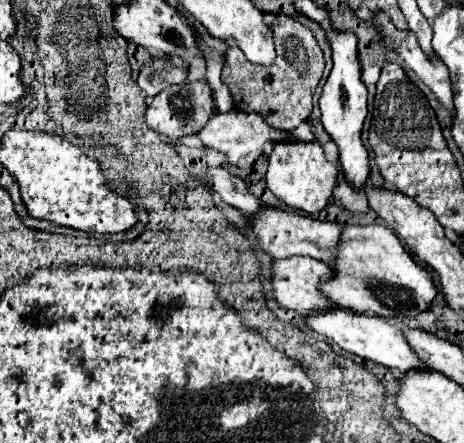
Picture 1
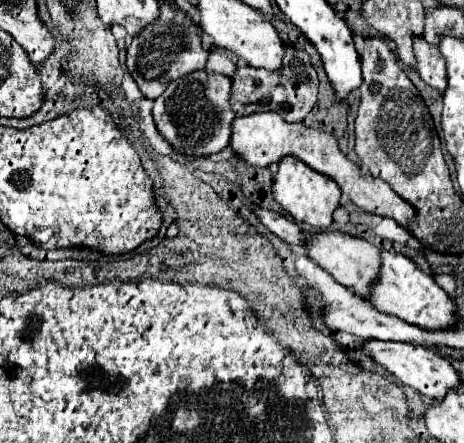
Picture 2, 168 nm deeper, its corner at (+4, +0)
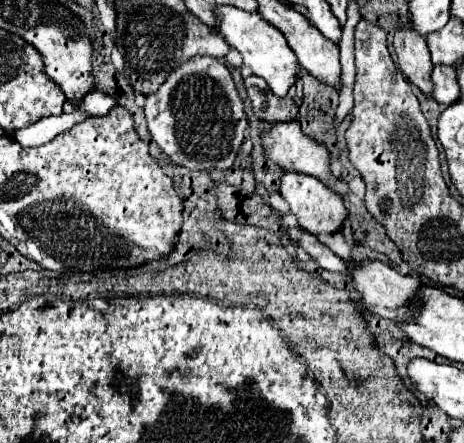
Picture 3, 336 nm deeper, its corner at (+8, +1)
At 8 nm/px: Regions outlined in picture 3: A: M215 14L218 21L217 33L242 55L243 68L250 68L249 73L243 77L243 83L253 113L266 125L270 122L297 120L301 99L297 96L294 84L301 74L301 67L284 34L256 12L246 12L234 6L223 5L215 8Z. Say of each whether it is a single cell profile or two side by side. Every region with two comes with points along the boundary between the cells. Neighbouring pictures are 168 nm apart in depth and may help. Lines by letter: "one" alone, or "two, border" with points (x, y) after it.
A: two, border (249, 73), (258, 75), (279, 97), (282, 97), (293, 87)

